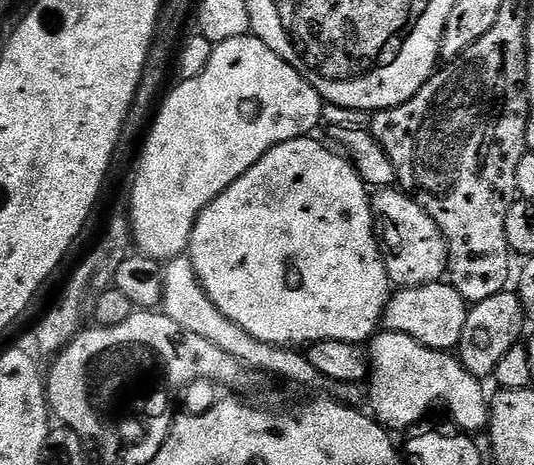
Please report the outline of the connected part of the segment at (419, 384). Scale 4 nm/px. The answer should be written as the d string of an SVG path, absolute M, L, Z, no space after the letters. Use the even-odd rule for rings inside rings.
M381 332L368 343L367 357L367 406L372 417L390 431L415 425L440 402L449 409L458 431L484 431L488 427L490 399L487 394L485 398L482 379L474 378L452 353L427 348L406 334Z

